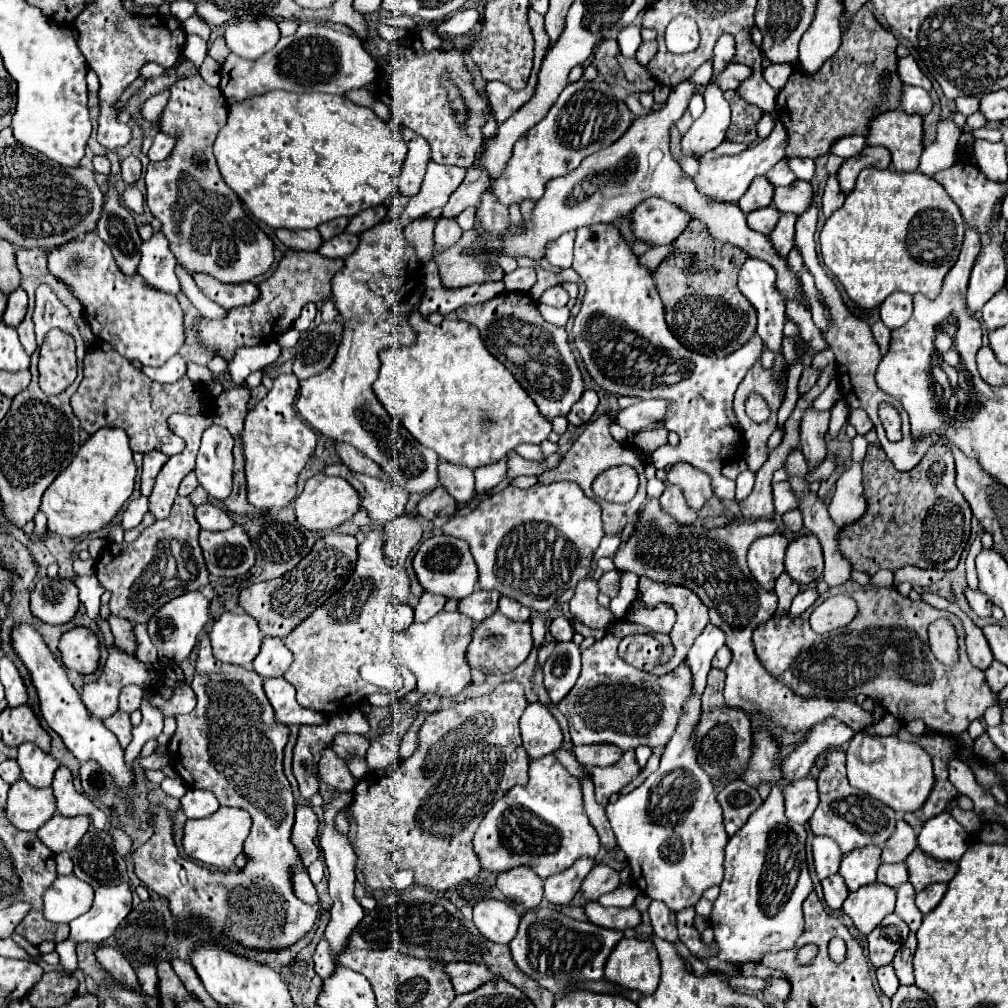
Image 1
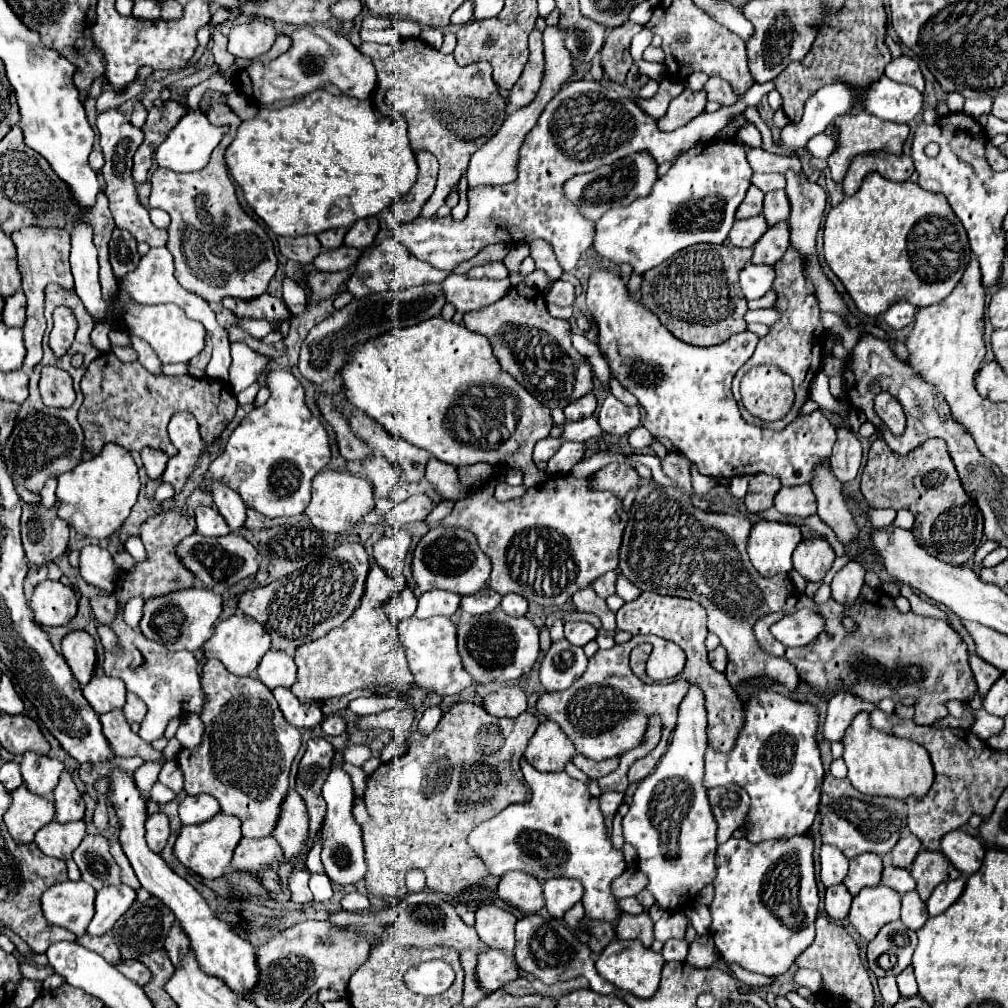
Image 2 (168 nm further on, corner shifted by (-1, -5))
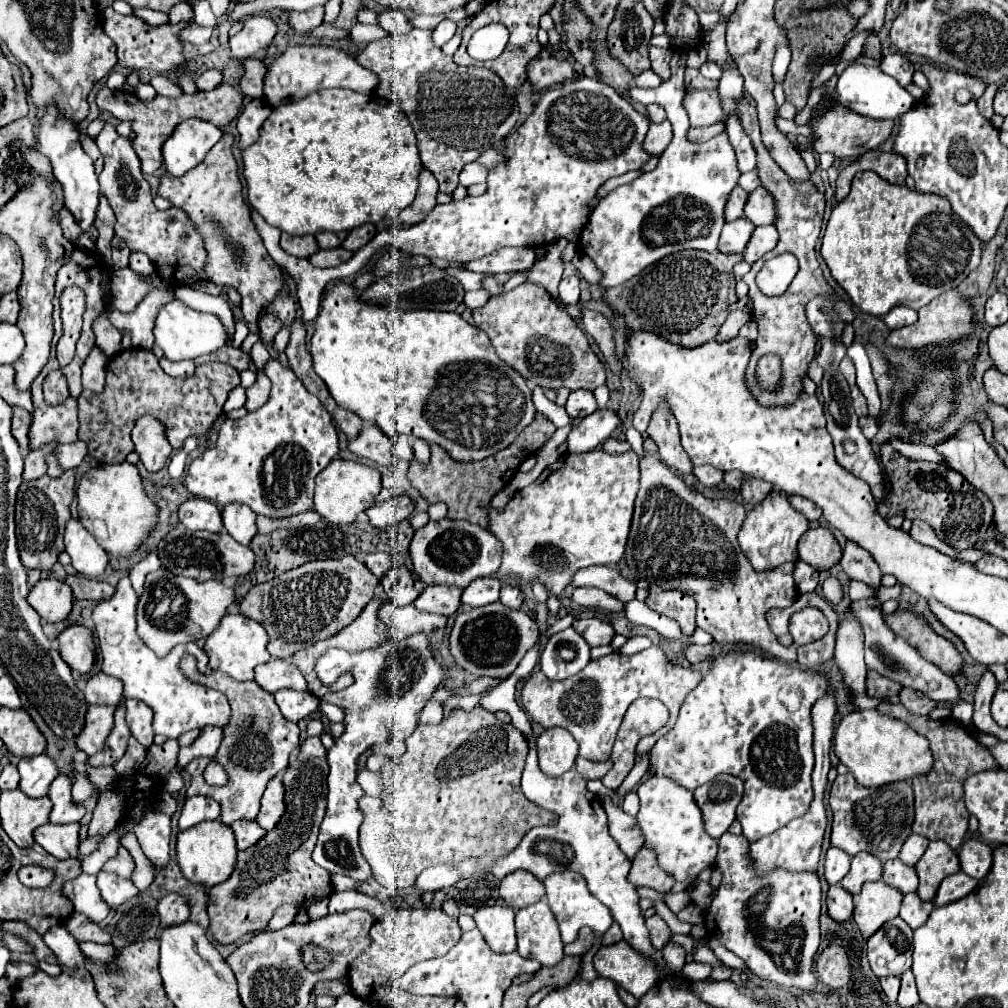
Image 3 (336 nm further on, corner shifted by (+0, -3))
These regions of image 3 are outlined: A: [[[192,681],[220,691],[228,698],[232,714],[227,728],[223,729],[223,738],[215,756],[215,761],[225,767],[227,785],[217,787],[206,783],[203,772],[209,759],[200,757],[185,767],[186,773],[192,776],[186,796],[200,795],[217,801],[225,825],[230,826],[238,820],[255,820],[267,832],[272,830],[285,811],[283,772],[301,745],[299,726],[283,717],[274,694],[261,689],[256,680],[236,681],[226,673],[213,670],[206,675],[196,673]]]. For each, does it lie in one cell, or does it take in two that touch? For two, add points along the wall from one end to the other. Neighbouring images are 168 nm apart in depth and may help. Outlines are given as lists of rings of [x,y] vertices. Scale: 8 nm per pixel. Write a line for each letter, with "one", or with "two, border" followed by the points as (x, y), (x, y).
A: two, border (282, 772), (279, 771), (266, 784), (259, 800), (259, 810), (254, 817), (255, 819)

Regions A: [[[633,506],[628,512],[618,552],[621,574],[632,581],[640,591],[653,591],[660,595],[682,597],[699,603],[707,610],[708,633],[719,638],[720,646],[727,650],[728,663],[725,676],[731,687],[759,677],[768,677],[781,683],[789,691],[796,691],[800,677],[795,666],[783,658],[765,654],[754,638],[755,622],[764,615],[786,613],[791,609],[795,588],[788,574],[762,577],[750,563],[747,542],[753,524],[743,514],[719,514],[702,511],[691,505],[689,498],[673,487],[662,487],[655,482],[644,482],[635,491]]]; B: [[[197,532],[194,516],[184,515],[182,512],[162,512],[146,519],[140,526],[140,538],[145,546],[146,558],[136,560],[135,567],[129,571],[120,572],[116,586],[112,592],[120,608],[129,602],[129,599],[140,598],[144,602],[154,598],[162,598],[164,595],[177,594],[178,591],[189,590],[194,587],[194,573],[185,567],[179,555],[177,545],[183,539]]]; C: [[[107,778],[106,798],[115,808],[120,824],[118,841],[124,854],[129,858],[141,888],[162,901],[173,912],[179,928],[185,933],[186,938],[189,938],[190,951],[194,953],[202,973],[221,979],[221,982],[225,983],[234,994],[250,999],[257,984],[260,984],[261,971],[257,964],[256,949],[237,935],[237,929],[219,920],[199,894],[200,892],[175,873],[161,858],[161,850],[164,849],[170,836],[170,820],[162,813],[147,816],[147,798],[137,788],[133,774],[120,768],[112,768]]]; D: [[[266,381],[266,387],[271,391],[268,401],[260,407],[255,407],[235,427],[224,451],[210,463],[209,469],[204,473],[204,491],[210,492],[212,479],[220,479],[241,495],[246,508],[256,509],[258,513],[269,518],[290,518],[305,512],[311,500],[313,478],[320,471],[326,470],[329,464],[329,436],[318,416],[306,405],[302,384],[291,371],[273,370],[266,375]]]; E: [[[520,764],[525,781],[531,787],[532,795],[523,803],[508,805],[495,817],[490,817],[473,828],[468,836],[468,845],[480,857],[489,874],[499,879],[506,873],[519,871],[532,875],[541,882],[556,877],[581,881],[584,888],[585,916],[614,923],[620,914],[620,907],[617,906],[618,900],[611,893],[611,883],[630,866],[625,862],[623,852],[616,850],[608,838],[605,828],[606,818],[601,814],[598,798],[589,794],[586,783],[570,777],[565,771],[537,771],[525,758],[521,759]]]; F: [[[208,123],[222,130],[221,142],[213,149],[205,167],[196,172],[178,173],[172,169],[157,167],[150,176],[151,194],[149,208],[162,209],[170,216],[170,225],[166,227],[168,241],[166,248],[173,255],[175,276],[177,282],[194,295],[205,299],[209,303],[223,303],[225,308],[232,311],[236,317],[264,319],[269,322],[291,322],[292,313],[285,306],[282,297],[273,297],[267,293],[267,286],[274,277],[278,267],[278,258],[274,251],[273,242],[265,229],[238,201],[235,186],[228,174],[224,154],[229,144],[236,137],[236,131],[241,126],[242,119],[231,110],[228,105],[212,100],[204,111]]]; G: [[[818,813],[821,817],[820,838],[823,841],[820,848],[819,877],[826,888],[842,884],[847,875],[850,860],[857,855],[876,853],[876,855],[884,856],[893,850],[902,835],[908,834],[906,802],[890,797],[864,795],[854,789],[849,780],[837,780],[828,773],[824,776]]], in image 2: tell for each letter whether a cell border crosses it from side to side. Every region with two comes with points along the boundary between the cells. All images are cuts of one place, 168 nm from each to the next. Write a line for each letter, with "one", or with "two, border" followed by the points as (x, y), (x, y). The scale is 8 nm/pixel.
A: one
B: one
C: two, border (148, 817), (143, 825), (145, 842), (153, 851), (159, 854)
D: one
E: one
F: two, border (265, 292), (247, 299), (225, 296), (221, 301)
G: two, border (823, 844), (835, 846), (849, 860)

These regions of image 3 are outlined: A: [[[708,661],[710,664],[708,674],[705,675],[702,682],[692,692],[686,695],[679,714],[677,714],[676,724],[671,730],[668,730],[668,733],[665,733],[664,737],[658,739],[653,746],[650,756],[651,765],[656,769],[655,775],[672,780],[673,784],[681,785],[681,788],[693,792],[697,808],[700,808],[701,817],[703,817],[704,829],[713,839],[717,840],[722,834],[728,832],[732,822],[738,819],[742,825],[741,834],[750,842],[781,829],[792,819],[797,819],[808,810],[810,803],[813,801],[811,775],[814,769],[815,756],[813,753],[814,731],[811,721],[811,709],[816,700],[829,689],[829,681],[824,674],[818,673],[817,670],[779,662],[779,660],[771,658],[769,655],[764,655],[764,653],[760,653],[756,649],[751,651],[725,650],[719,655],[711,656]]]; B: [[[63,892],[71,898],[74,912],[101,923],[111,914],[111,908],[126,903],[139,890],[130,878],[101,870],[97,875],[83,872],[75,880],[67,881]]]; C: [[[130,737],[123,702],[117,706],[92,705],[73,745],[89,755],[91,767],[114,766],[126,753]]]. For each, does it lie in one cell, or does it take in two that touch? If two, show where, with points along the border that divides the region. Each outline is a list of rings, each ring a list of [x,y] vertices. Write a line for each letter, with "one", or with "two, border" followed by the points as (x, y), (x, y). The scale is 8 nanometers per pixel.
A: two, border (692, 791), (721, 772), (735, 775), (743, 786), (742, 797), (735, 809), (736, 818)
B: two, border (97, 875), (96, 886), (100, 891), (100, 896), (110, 908)
C: two, border (115, 706), (113, 726), (104, 741), (103, 747), (89, 756)

